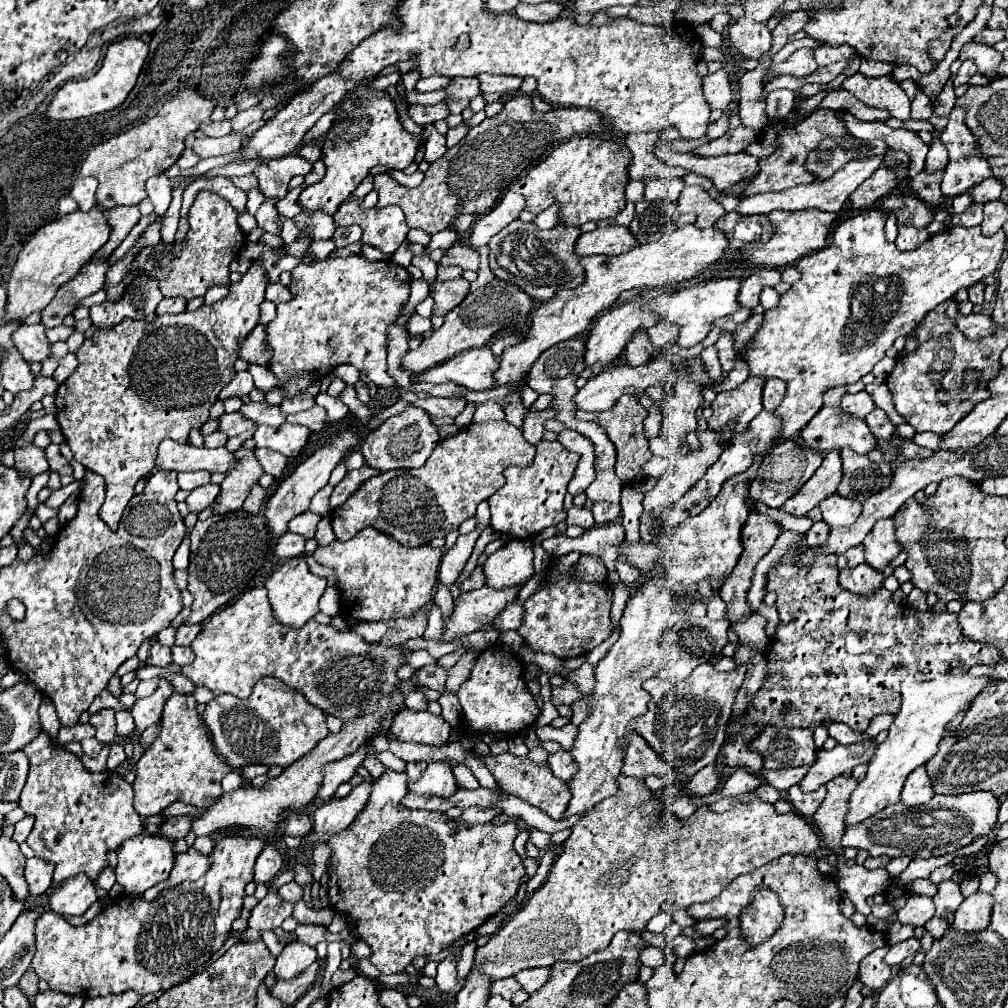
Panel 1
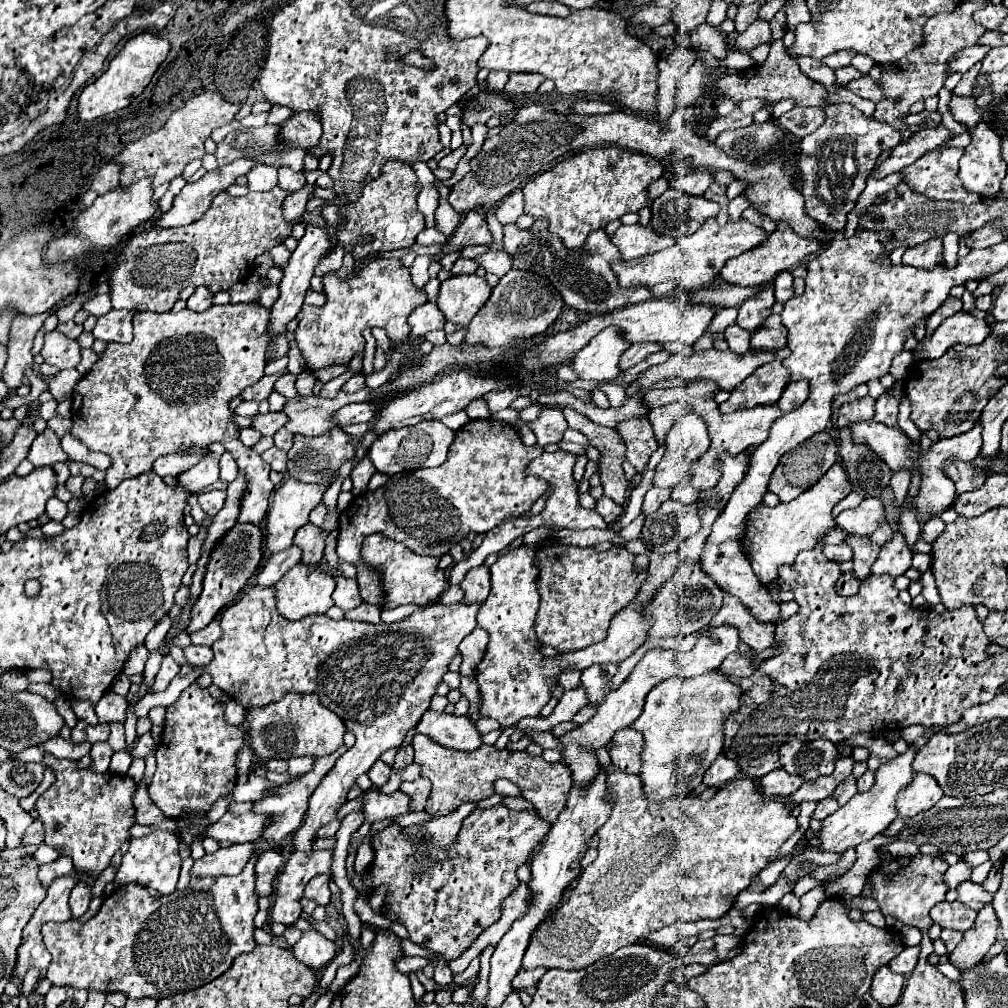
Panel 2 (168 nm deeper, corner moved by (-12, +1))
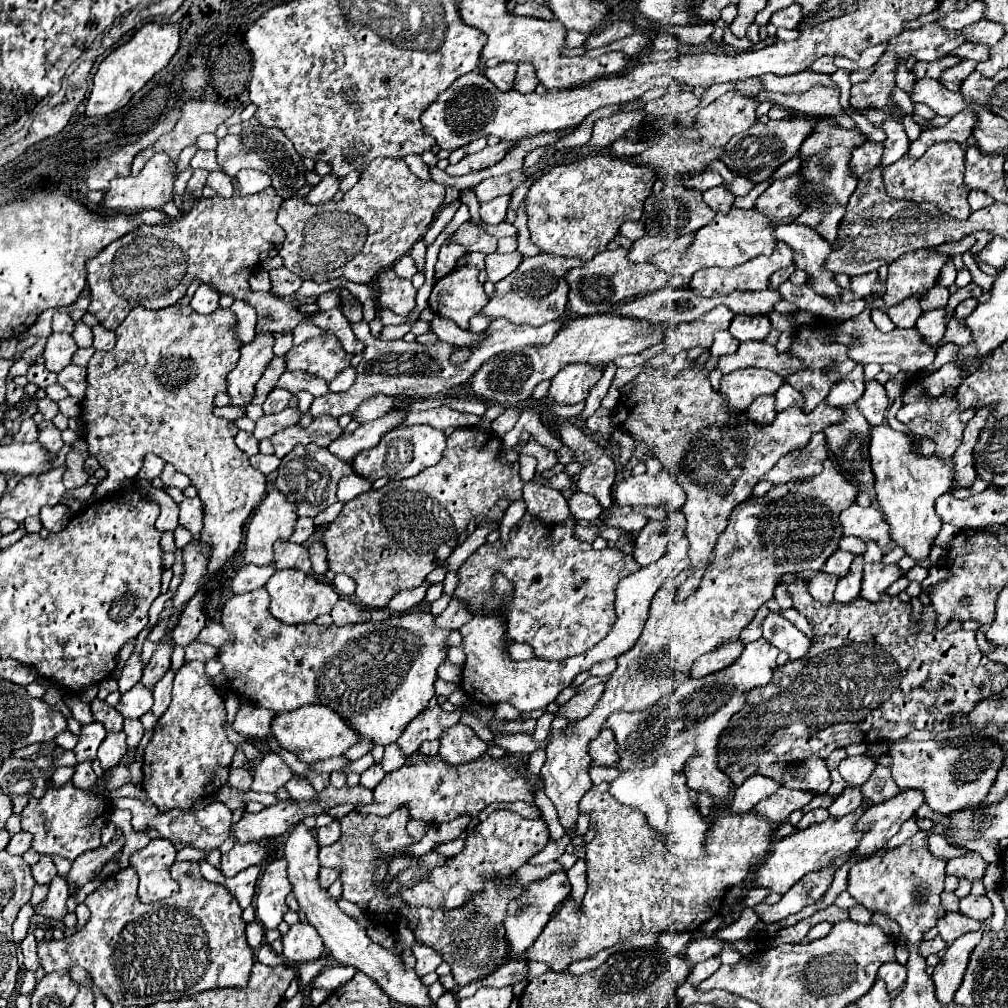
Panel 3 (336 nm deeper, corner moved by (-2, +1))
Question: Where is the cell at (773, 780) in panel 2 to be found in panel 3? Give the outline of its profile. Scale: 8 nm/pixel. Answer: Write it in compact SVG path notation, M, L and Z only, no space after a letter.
M753 775L749 777L741 787L735 789L735 795L729 801L729 809L733 813L749 813L763 797L771 795L773 791L777 791L781 785L775 783L769 777L763 775Z

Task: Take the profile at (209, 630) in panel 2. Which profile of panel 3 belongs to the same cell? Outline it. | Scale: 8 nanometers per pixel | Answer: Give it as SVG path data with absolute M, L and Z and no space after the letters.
M213 619L213 623L207 623L207 625L201 629L201 633L199 633L197 639L199 639L201 643L209 643L209 645L213 645L213 647L223 647L223 645L227 645L227 643L233 641L231 635L223 629L223 625L221 625L217 619Z

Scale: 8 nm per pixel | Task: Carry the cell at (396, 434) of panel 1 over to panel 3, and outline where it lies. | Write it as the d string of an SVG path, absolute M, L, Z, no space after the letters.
M429 425L397 427L397 429L387 431L381 437L377 447L373 447L369 451L361 451L359 455L355 455L355 459L351 461L351 467L357 475L369 479L371 483L377 481L379 477L407 479L407 477L415 477L423 469L439 463L439 457L443 455L443 449L445 449L445 435L439 429L433 429Z

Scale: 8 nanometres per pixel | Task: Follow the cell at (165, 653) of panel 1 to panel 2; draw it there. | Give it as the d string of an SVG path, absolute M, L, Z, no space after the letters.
M165 655L165 657L163 657L163 663L161 663L161 671L159 671L157 677L155 677L153 691L163 691L177 673L179 673L179 665L173 661L171 655Z

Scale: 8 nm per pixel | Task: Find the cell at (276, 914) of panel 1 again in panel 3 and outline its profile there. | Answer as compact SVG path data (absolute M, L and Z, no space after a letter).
M277 859L267 865L261 875L259 895L255 901L257 919L265 929L277 929L283 915L289 911L285 897L291 893L291 883L287 879L287 861Z

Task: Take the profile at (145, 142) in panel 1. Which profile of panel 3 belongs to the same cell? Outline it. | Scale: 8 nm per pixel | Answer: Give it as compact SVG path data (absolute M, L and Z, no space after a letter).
M187 101L181 111L181 119L169 133L161 135L151 147L137 153L131 169L133 175L137 175L155 153L169 153L171 159L177 159L187 145L195 145L199 135L215 133L215 129L233 115L233 109L213 101Z

